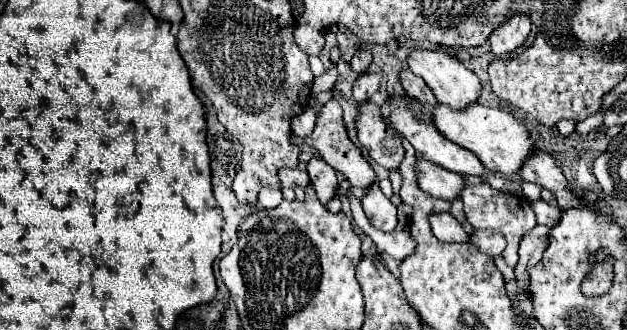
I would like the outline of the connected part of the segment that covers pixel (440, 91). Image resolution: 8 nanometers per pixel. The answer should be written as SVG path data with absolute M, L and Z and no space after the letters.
M411 47L409 55L407 55L407 65L415 75L425 79L425 83L433 89L437 101L443 105L449 105L453 109L463 109L469 103L475 103L479 97L481 85L479 85L477 75L471 73L469 69L465 69L465 65L461 61L457 61L455 57L451 57L445 51L427 51L421 47Z

